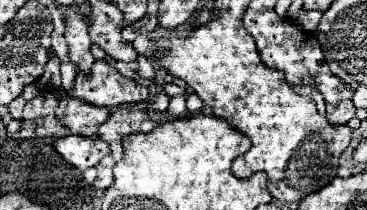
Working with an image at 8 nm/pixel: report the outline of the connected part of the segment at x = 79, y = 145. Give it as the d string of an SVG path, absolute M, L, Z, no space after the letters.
M77 134L59 138L55 142L55 150L75 168L87 170L95 166L105 154L109 154L109 144L97 138L77 138Z

